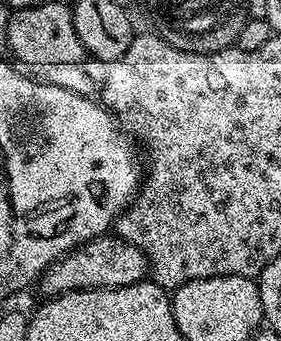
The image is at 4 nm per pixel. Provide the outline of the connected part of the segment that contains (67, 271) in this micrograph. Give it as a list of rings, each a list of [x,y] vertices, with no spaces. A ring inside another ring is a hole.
[[[110,232],[100,238],[92,238],[82,246],[64,254],[56,262],[47,267],[39,279],[39,287],[45,293],[46,299],[58,298],[60,294],[75,292],[76,290],[110,290],[123,288],[136,282],[146,281],[149,274],[149,261],[127,240],[118,238],[116,233]]]

